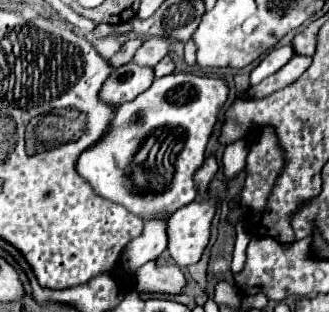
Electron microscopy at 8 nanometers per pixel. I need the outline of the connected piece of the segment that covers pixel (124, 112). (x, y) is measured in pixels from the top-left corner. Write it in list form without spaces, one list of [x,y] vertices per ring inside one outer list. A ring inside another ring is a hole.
[[[191,73],[165,75],[155,79],[147,91],[137,95],[137,99],[119,105],[105,135],[93,143],[93,147],[81,151],[75,169],[93,191],[143,219],[143,235],[133,239],[125,251],[127,271],[137,271],[141,265],[157,259],[165,251],[165,223],[169,221],[169,215],[195,201],[197,191],[193,185],[193,173],[203,163],[207,141],[213,135],[227,97],[229,85],[225,79],[199,77]],[[159,127],[163,127],[161,159],[133,165],[143,141]],[[159,213],[163,213],[163,217],[159,217]]]

